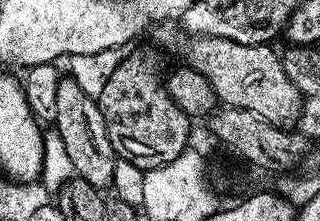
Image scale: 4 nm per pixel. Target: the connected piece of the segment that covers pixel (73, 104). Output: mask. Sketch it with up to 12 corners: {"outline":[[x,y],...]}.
{"outline":[[60,79],[53,128],[75,176],[106,189],[117,157],[103,109]]}

